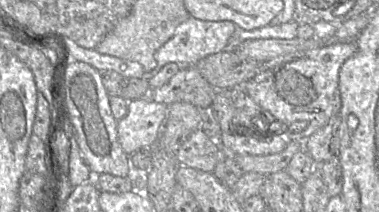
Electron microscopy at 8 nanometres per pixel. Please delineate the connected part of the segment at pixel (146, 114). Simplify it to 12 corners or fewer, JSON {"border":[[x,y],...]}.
{"border":[[128,101],[118,140],[131,155],[154,146],[168,105]]}

